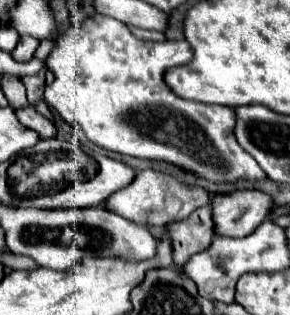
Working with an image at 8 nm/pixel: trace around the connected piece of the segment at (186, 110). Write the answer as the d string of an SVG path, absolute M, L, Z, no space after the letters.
M94 16L84 22L72 20L72 28L56 38L56 48L46 58L46 68L54 72L54 82L46 86L46 102L52 106L68 124L80 128L90 142L110 152L158 160L178 166L180 170L204 178L212 184L234 184L238 180L266 180L264 170L258 162L242 150L234 136L236 110L230 106L210 106L176 96L164 82L166 68L182 66L192 62L194 50L186 40L182 42L146 42L130 34L130 30L106 16Z

